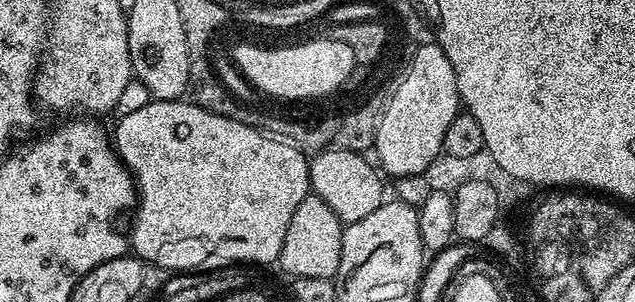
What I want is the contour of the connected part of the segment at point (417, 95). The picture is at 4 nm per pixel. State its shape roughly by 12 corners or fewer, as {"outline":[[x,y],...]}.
{"outline":[[421,41],[376,124],[375,161],[424,174],[461,109],[446,52]]}

